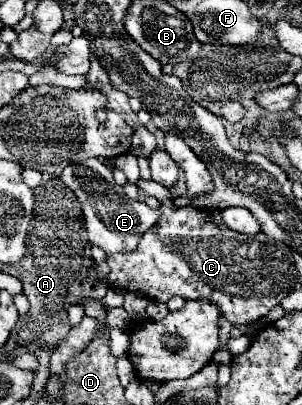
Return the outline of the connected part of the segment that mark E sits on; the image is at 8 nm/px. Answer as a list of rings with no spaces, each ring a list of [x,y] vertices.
[[[97,158],[69,164],[63,170],[61,180],[75,192],[75,196],[83,206],[89,242],[103,248],[107,254],[135,250],[135,246],[139,244],[139,238],[159,220],[159,214],[151,210],[145,202],[135,202],[127,198],[123,188],[115,184],[111,168],[101,164]]]

